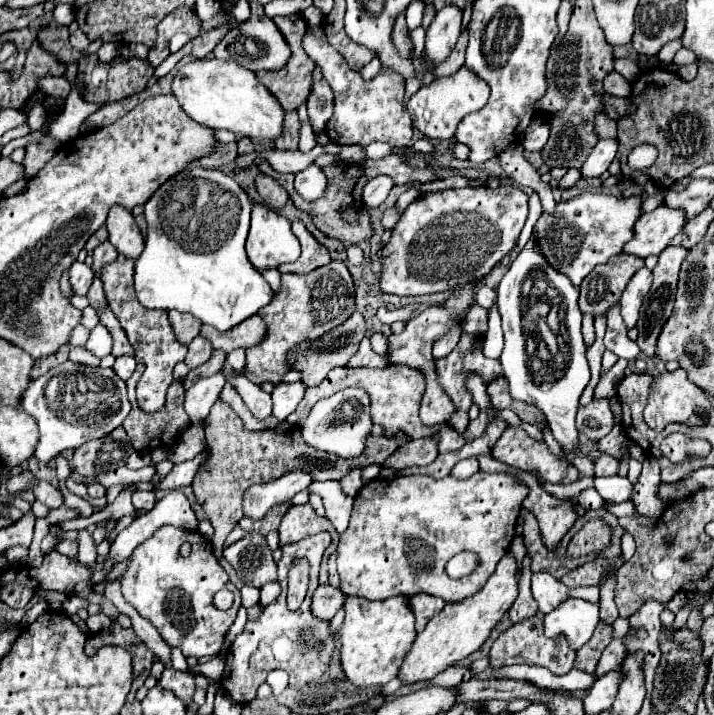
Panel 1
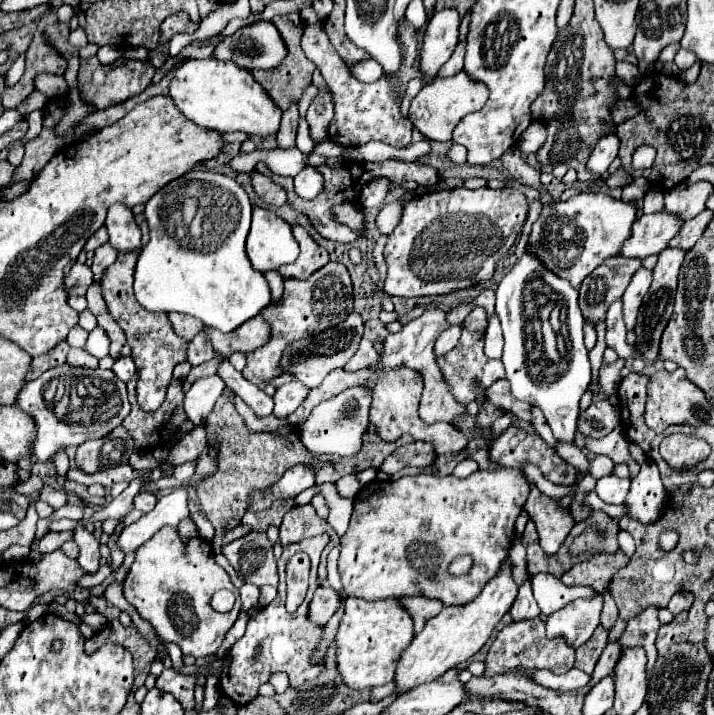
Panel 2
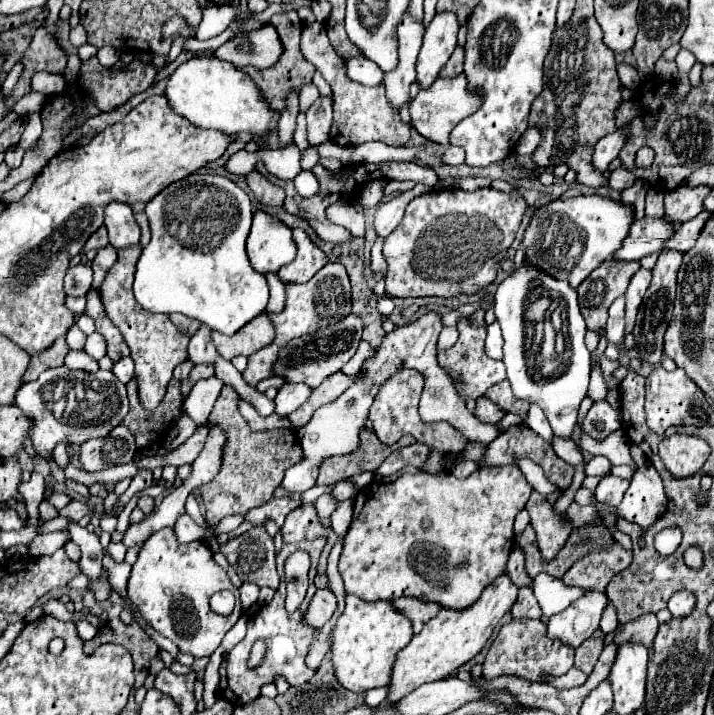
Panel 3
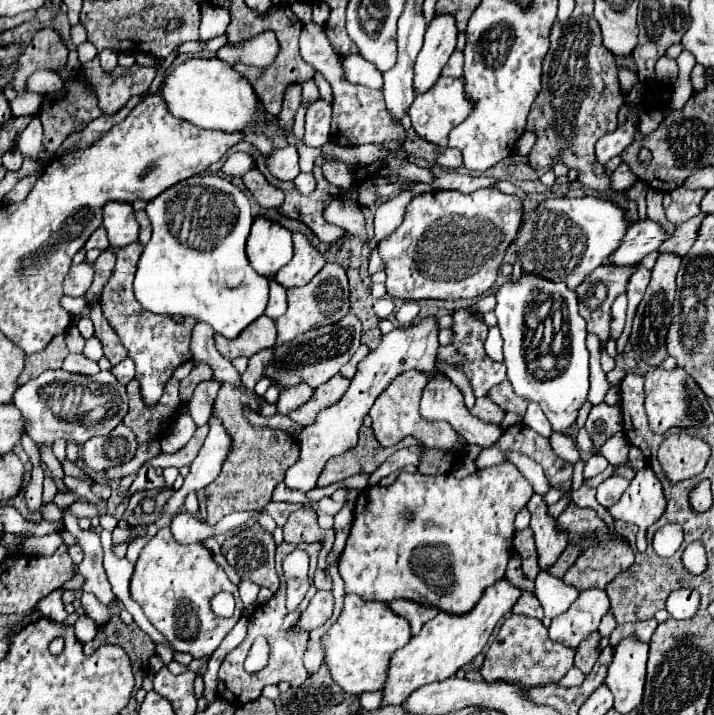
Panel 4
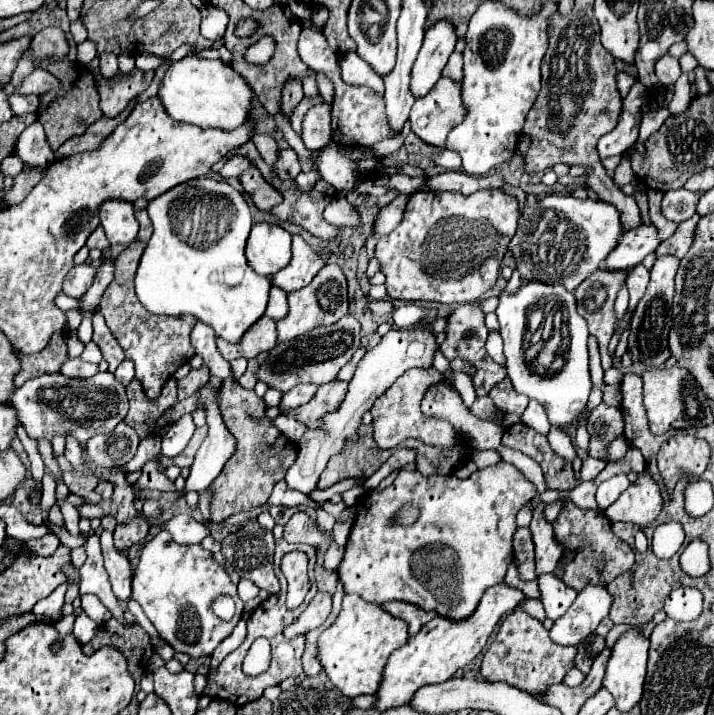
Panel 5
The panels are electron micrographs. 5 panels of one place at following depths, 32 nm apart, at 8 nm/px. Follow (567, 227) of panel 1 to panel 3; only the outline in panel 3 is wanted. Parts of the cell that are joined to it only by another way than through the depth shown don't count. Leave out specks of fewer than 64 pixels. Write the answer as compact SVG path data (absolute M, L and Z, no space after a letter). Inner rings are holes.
M582 194L564 202L548 202L548 208L540 206L536 218L530 220L530 226L522 236L522 244L526 248L526 258L532 260L532 264L540 264L544 272L552 272L552 276L568 280L572 288L578 288L594 268L616 254L622 240L628 236L632 222L632 206L600 194Z

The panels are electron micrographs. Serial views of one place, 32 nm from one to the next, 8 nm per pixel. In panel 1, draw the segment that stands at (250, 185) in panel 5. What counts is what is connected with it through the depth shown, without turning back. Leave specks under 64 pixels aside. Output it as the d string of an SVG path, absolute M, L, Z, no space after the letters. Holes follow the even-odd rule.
M260 174L256 178L256 190L270 208L284 208L288 202L288 192L276 180Z

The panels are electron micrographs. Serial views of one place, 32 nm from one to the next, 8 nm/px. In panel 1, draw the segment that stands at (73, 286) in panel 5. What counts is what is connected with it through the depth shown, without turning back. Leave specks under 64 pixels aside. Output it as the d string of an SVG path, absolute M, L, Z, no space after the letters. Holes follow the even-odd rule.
M74 262L72 268L68 270L68 276L70 276L70 284L72 284L74 292L76 292L76 294L86 294L86 292L90 290L94 272L92 272L92 268L86 266L84 262Z

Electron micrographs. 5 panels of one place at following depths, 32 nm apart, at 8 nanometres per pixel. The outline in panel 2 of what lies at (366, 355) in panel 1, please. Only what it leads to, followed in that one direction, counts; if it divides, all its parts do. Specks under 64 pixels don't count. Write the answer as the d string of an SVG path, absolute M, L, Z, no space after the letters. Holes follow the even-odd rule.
M362 340L358 352L354 354L354 358L344 366L344 370L360 370L360 368L368 368L368 366L376 366L380 364L380 354L372 348L370 340Z

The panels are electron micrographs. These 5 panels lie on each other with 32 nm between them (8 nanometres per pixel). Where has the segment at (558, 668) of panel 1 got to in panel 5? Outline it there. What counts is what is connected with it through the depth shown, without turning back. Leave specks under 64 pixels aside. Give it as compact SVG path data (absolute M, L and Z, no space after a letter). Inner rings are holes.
M512 612L500 626L496 640L490 644L488 652L484 654L482 662L482 676L484 680L504 680L528 694L544 692L550 684L562 682L566 672L574 666L576 648L574 646L560 646L550 640L548 630L542 626L540 620L528 616L526 612Z

